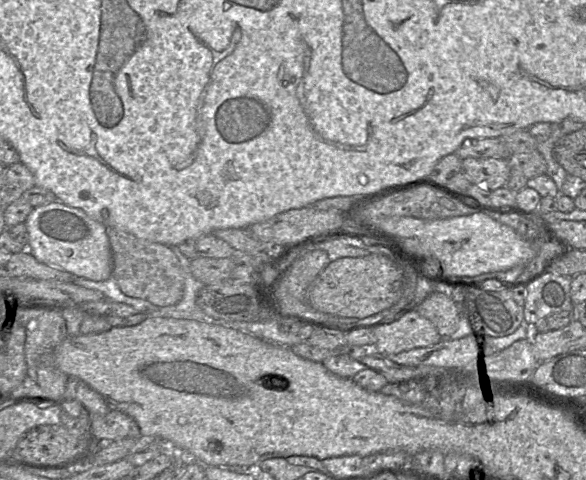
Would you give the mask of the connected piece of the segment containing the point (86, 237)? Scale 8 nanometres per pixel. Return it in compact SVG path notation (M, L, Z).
M55 201L33 208L24 223L28 231L26 249L39 262L92 281L105 281L111 277L112 252L107 228L81 209Z

